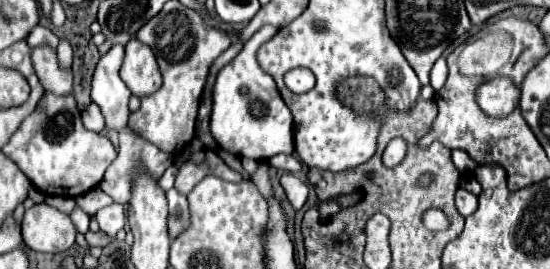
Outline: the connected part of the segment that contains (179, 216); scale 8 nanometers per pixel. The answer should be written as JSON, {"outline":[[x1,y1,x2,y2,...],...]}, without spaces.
{"outline":[[173,188,167,192,167,202,169,202,169,216,167,216,169,238,175,240,189,226,189,202,183,194,179,194]]}

